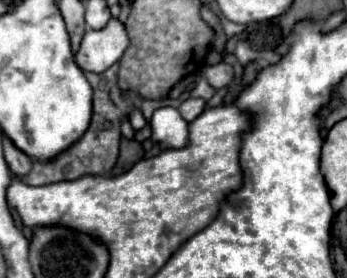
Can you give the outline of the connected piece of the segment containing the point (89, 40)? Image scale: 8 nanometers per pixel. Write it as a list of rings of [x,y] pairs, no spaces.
[[[111,18],[101,30],[87,30],[75,62],[87,72],[105,72],[113,66],[129,46],[125,24]]]

